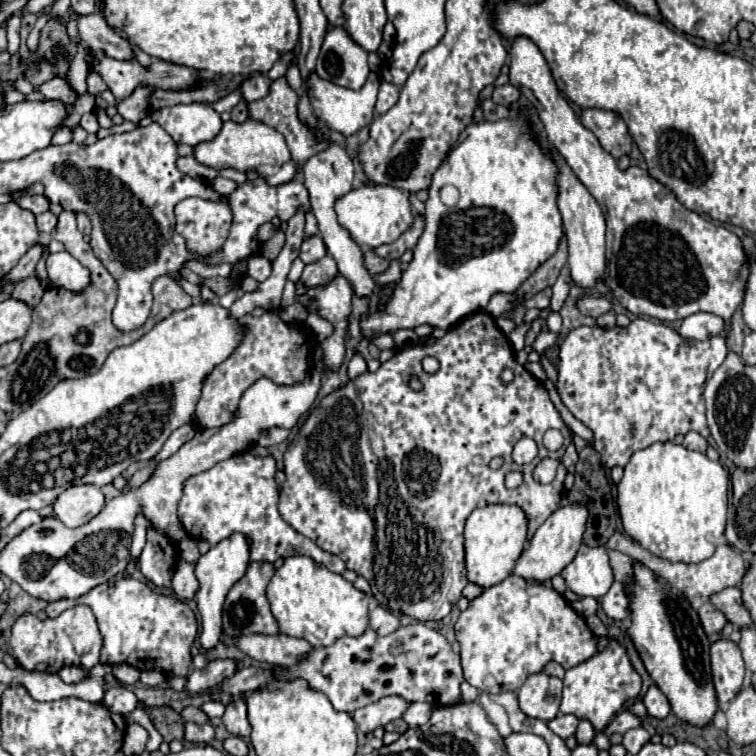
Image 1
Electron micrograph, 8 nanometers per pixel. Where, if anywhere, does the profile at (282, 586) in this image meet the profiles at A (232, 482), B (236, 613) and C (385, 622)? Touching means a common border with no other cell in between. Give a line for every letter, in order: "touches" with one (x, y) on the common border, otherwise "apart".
A: touches (315, 562)
B: touches (269, 603)
C: touches (368, 616)

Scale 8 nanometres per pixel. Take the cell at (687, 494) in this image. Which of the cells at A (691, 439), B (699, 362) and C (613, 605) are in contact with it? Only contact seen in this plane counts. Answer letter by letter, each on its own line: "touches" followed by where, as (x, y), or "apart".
A: touches (692, 449)
B: touches (645, 448)
C: apart

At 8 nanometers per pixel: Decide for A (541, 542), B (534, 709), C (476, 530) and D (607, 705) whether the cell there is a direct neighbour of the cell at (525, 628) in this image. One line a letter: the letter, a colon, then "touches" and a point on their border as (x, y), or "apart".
A: touches (526, 578)
B: touches (527, 677)
C: touches (499, 583)
D: touches (583, 661)

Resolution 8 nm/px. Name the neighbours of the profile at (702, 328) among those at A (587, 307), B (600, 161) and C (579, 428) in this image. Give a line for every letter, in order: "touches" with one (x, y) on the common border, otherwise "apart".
A: apart
B: touches (707, 312)
C: apart

